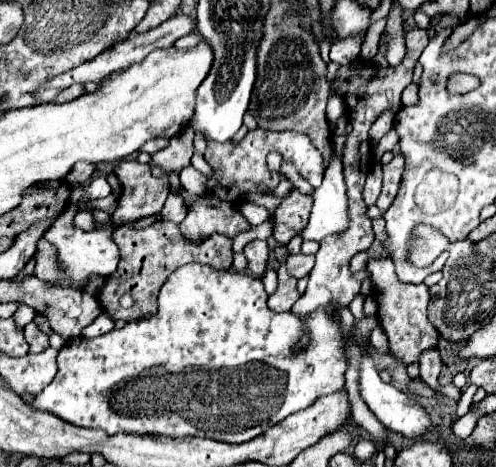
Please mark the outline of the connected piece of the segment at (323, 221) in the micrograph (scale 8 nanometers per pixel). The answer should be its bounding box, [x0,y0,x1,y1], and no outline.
[301,154,349,242]

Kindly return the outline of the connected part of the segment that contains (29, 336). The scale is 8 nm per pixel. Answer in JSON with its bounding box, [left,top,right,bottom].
[23,322,49,354]

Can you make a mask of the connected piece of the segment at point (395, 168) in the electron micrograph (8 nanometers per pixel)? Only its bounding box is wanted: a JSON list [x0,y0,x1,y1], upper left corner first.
[377,154,403,212]

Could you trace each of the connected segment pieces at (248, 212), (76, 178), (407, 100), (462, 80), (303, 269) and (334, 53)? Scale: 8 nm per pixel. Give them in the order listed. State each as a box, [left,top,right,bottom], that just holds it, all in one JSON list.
[[239,202,269,224],[63,162,95,186],[401,82,418,106],[447,72,479,94],[287,254,315,278],[329,36,364,66]]

